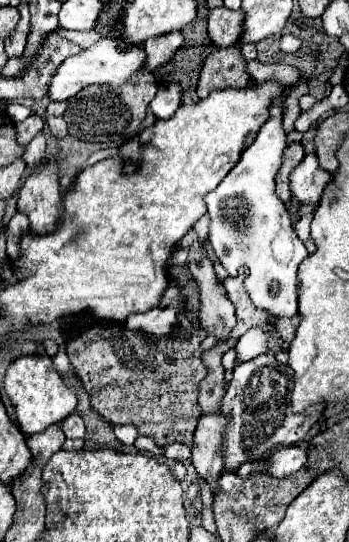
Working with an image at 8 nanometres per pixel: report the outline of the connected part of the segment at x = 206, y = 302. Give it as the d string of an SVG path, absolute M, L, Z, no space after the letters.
M210 258L190 262L188 268L200 292L200 314L198 314L200 324L208 332L216 334L216 338L226 338L236 324L236 316L234 306L226 296L226 290L222 288L220 280L214 274Z

